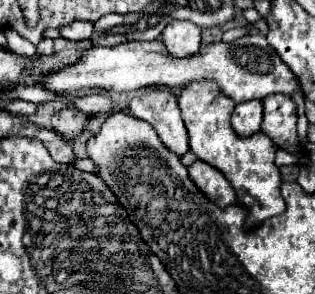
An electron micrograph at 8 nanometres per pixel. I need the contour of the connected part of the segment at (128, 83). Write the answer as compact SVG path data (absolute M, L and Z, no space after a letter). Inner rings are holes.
M246 35L232 43L208 43L202 45L196 55L178 59L168 53L162 41L128 41L114 47L92 45L82 49L82 55L76 63L62 65L54 71L46 71L40 75L38 85L48 91L138 91L142 87L166 85L166 87L182 87L192 81L212 81L216 83L224 95L234 99L236 103L248 99L264 99L270 93L290 95L298 87L292 71L282 63L276 51L268 45L264 35Z

